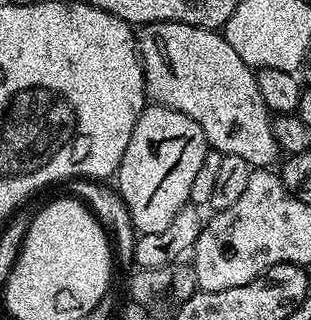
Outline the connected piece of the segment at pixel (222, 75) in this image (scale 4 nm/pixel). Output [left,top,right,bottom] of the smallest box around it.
[138,21,282,167]

